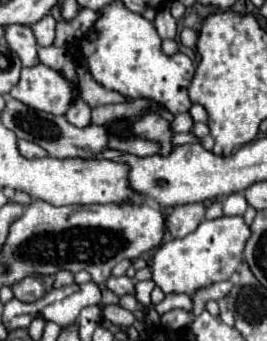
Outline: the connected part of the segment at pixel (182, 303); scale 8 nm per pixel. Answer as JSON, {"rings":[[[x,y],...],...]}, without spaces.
{"rings":[[[171,295],[171,297],[165,297],[161,303],[157,303],[157,305],[153,305],[155,307],[155,311],[159,313],[159,315],[163,315],[163,313],[167,313],[167,311],[173,311],[173,309],[185,309],[185,311],[191,311],[191,297],[187,297],[187,295]]]}

